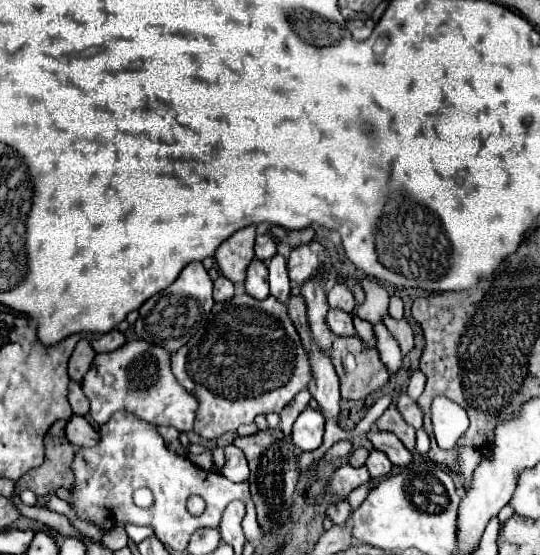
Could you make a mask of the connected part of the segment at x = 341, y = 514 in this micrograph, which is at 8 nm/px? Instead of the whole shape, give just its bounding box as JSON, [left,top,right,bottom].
[327,501,351,525]

